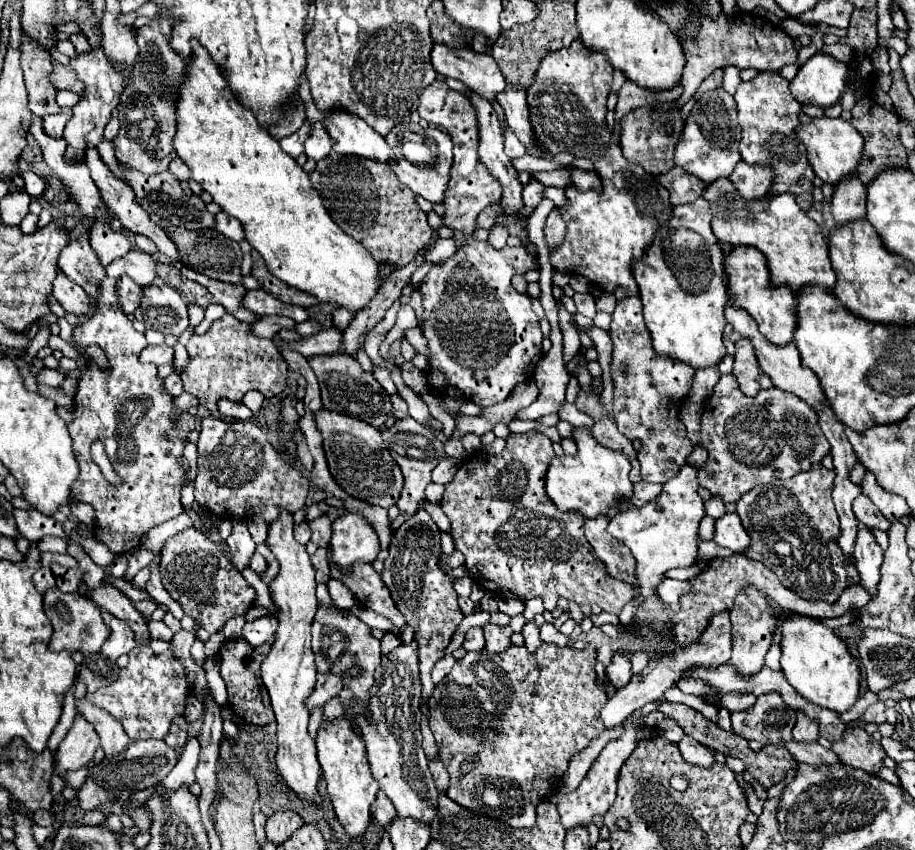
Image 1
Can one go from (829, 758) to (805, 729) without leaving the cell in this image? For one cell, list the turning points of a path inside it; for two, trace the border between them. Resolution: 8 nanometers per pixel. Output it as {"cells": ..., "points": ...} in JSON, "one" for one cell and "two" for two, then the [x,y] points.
{"cells":"two","points":[[792,740],[796,741],[797,743],[806,744],[817,742]]}

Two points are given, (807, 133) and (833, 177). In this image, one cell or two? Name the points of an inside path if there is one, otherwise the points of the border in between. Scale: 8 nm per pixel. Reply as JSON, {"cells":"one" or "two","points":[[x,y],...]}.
{"cells":"one","points":[[835,175]]}

